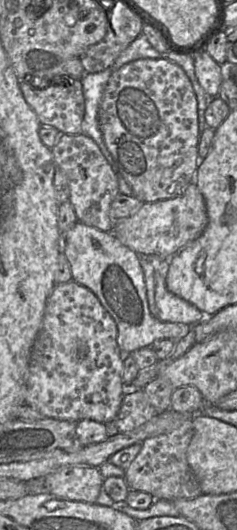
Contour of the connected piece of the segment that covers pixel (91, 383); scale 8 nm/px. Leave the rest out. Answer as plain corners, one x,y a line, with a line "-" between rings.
74,280
56,284
47,298
42,325
31,349
24,403
45,418
93,420
110,426
127,391
122,382
123,356
117,343
117,325
95,294

